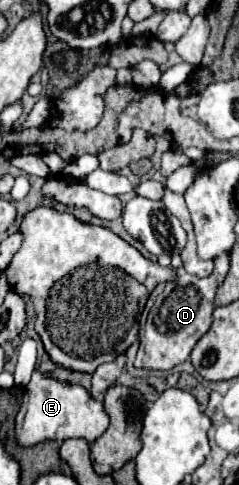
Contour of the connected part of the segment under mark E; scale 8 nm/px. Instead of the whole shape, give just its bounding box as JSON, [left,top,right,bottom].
[16,371,108,447]

